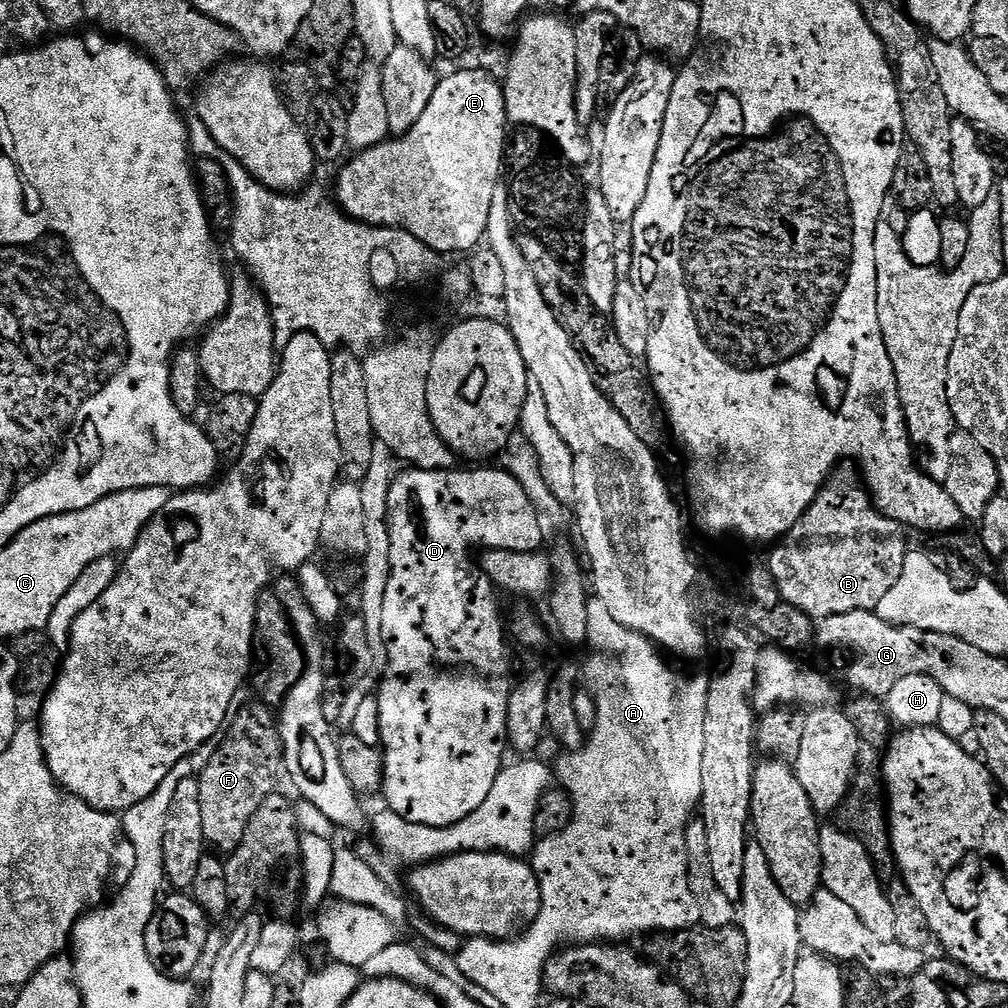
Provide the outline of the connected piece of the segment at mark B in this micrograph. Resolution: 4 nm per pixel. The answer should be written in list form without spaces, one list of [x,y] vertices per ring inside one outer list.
[[[837,466],[833,468],[831,476],[812,505],[802,514],[800,521],[771,549],[772,557],[766,568],[772,574],[772,581],[776,583],[781,601],[810,617],[870,612],[876,609],[882,598],[886,598],[886,594],[890,594],[890,586],[894,586],[894,582],[898,582],[902,574],[904,559],[910,551],[904,535],[906,532],[900,523],[882,515],[875,508],[857,469],[852,466]]]

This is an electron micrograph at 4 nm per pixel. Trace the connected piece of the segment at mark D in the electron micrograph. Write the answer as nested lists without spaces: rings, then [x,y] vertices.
[[[476,466],[473,472],[456,472],[457,470],[441,470],[439,472],[422,472],[419,470],[404,470],[400,473],[397,480],[390,486],[389,506],[388,506],[388,530],[390,538],[390,576],[389,585],[386,586],[385,601],[383,605],[383,615],[378,619],[380,626],[380,640],[384,643],[384,656],[388,659],[388,669],[383,669],[382,679],[378,684],[378,714],[380,715],[380,744],[384,754],[384,786],[382,789],[383,799],[388,799],[387,807],[394,813],[398,814],[408,824],[417,824],[418,826],[426,826],[427,828],[448,828],[452,824],[457,824],[466,819],[470,814],[474,814],[474,810],[478,810],[478,806],[482,806],[482,802],[486,802],[486,794],[490,794],[490,790],[494,786],[494,782],[498,778],[498,774],[502,771],[502,765],[505,763],[504,750],[506,752],[507,741],[507,704],[508,695],[510,693],[510,682],[508,684],[508,652],[504,649],[504,632],[506,636],[506,628],[500,625],[500,612],[496,609],[496,600],[492,597],[493,589],[487,583],[481,582],[472,588],[472,568],[474,572],[474,560],[468,557],[468,548],[480,548],[479,550],[491,550],[493,548],[501,548],[507,552],[535,552],[541,546],[540,543],[546,540],[546,534],[538,526],[538,514],[534,510],[532,500],[526,494],[526,490],[516,481],[511,473],[504,470],[500,466],[495,468],[484,468],[488,466]]]

